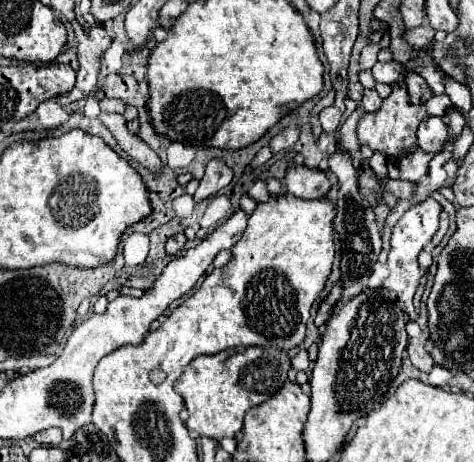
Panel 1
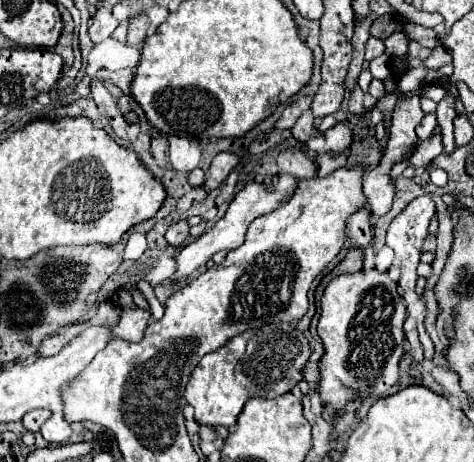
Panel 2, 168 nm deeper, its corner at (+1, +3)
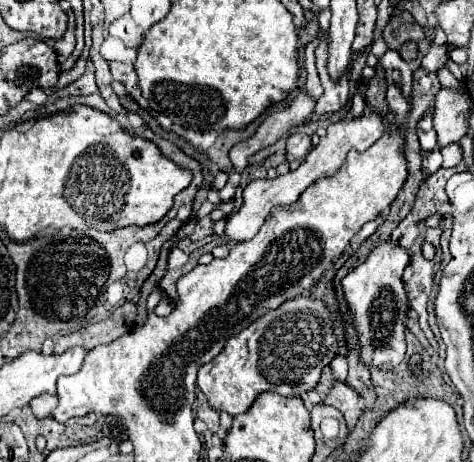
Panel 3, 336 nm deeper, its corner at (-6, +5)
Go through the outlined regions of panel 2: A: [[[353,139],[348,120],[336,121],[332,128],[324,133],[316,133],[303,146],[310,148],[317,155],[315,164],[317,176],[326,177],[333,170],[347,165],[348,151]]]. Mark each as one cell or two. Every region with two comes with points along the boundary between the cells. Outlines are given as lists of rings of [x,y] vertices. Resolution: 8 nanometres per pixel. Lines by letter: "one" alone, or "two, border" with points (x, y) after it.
A: two, border (347, 152), (345, 150), (339, 153), (323, 151), (317, 154)

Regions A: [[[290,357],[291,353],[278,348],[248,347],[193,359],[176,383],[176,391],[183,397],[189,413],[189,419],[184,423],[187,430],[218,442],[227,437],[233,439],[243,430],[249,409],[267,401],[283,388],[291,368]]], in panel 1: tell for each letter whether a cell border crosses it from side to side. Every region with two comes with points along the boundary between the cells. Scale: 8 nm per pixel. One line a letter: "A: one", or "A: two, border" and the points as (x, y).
A: one

